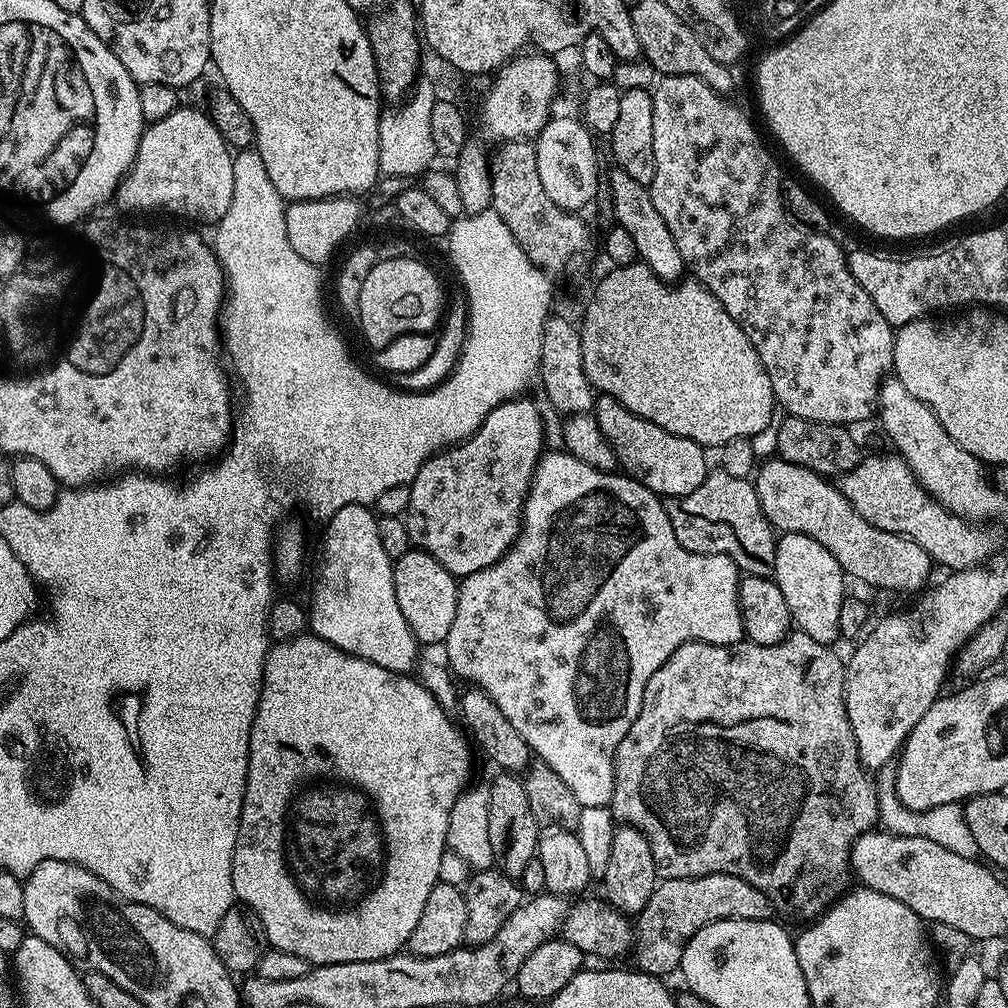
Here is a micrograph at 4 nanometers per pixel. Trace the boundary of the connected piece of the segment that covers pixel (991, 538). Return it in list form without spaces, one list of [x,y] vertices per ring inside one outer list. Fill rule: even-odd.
[[[899,454],[892,456],[868,456],[863,457],[862,463],[854,466],[852,472],[839,477],[838,487],[840,493],[848,499],[850,506],[870,522],[870,526],[878,526],[878,530],[886,530],[890,534],[898,534],[918,542],[922,550],[926,550],[933,565],[944,567],[944,570],[959,570],[962,568],[974,568],[983,565],[990,557],[996,555],[1005,547],[1004,536],[999,527],[989,526],[987,523],[969,522],[962,516],[955,516],[946,506],[942,506],[928,493],[918,482],[918,478],[910,470],[910,466]]]

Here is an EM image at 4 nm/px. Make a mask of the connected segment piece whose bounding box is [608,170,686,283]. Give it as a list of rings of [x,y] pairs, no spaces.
[[[616,170],[608,180],[608,192],[612,195],[612,212],[616,215],[615,223],[622,230],[630,233],[634,246],[638,246],[638,258],[654,271],[658,278],[668,283],[677,283],[685,273],[684,259],[678,251],[678,242],[674,242],[674,234],[670,234],[662,214],[658,214],[654,202],[650,202],[650,194],[645,185],[634,182],[630,174]]]

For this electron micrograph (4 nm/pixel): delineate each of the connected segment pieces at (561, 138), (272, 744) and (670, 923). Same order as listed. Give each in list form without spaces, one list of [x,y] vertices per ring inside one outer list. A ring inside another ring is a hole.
[[[555,115],[544,124],[536,138],[538,176],[546,194],[556,206],[568,211],[580,212],[596,194],[598,186],[598,166],[593,135],[581,119]]]
[[[311,634],[295,636],[290,641],[269,647],[268,657],[264,659],[264,685],[250,730],[247,795],[250,797],[251,807],[253,804],[254,807],[260,808],[264,804],[265,816],[261,820],[252,820],[249,824],[247,821],[240,825],[232,859],[232,891],[235,899],[246,906],[247,911],[258,921],[263,939],[268,939],[267,943],[271,947],[286,954],[298,954],[298,958],[307,960],[309,965],[366,962],[383,956],[397,955],[407,945],[414,926],[418,924],[422,906],[426,904],[430,890],[434,890],[438,883],[438,866],[446,849],[447,822],[451,808],[469,783],[469,741],[458,727],[457,721],[451,720],[452,716],[438,704],[430,690],[424,688],[419,679],[411,680],[412,678],[411,675],[391,672],[357,656],[351,656],[322,637]],[[332,776],[361,788],[372,799],[372,808],[339,808],[338,805],[332,804]],[[288,780],[292,784],[300,780],[301,786],[304,787],[300,792],[300,804],[304,809],[300,812],[300,825],[292,832],[293,840],[288,840],[283,824],[284,807],[288,804]]]
[[[730,874],[661,879],[654,894],[650,894],[650,902],[646,902],[634,920],[635,967],[647,976],[667,977],[667,972],[675,973],[679,969],[683,951],[692,936],[708,923],[736,919],[771,921],[773,916],[770,898],[766,898],[758,886],[750,886],[750,882]]]

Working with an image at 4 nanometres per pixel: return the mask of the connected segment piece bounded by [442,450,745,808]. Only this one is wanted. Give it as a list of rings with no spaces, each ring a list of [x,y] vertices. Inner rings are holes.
[[[567,450],[559,451],[545,451],[535,461],[530,472],[528,491],[522,500],[520,534],[512,541],[507,552],[488,567],[480,568],[459,581],[454,622],[450,622],[442,651],[448,668],[461,681],[468,680],[464,682],[482,689],[490,694],[490,698],[494,698],[494,702],[498,702],[498,710],[502,710],[514,730],[522,734],[531,755],[546,762],[546,766],[550,766],[550,770],[554,770],[554,774],[558,774],[558,778],[570,786],[570,791],[581,806],[603,808],[611,801],[616,785],[616,748],[638,718],[644,687],[646,682],[650,682],[654,670],[658,670],[658,666],[662,666],[666,658],[670,658],[670,654],[674,654],[674,650],[687,640],[701,640],[707,644],[739,644],[745,639],[738,606],[738,586],[742,573],[733,560],[726,558],[726,554],[698,554],[684,549],[678,538],[674,538],[664,500],[655,492],[627,474],[594,470]]]

